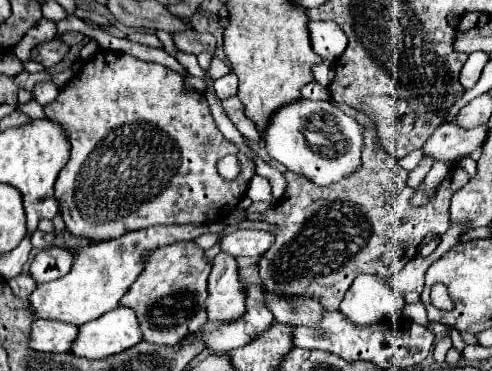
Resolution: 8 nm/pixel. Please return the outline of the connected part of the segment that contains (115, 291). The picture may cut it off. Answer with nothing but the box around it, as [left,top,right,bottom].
[30,224,226,326]

